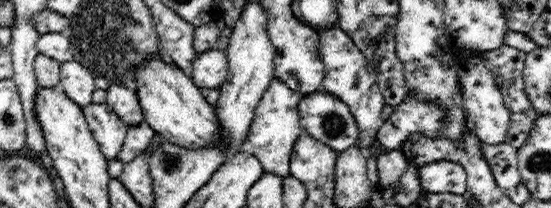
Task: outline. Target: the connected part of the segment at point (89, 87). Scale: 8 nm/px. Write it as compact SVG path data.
M70 61L61 64L60 80L58 87L64 91L70 100L85 107L92 103L92 92L94 87L94 75L88 71L82 64Z

